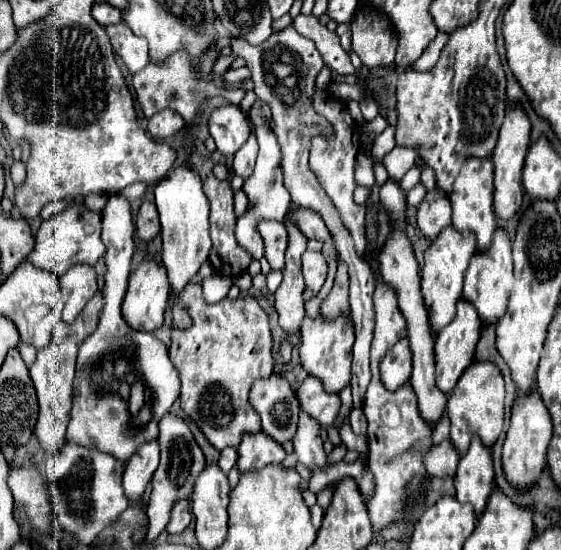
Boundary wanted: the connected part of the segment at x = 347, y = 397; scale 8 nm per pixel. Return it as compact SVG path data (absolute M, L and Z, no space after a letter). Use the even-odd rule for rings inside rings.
M345 386L345 388L339 392L339 396L341 396L343 412L341 412L341 416L339 416L339 422L335 422L335 426L339 426L339 424L343 422L343 418L347 416L347 412L349 412L349 408L351 408L351 388L349 388L349 386Z

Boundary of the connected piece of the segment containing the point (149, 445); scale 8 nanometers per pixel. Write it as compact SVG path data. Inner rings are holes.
M149 440L143 446L139 446L139 450L129 458L123 474L123 488L127 498L137 500L139 496L143 496L147 482L159 466L159 452L159 442Z

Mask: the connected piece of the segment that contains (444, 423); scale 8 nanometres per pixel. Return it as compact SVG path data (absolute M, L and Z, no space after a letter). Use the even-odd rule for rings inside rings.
M447 413L442 415L435 428L436 429L433 431L433 436L431 437L431 443L433 444L432 446L435 446L435 444L440 444L440 440L444 441L445 439L449 438L450 421Z

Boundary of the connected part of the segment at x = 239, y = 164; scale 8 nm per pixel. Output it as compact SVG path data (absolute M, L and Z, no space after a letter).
M251 134L251 138L241 146L239 154L233 156L233 172L243 180L247 180L253 174L255 158L257 158L257 140L255 134Z

